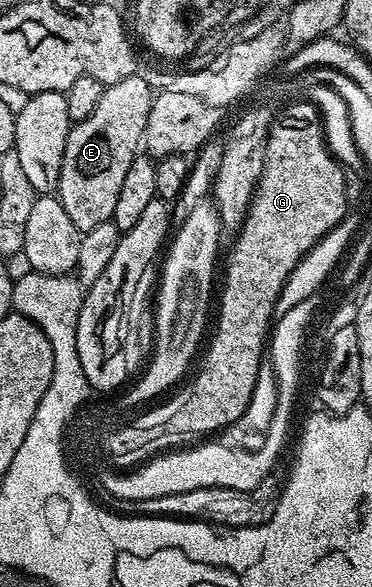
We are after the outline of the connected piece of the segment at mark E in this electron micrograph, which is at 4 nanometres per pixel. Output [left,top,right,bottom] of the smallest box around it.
[55,74,154,233]

